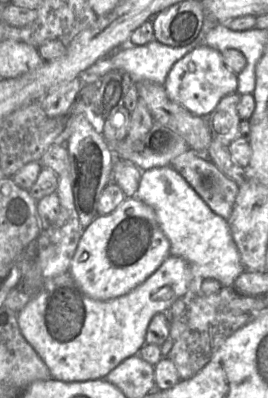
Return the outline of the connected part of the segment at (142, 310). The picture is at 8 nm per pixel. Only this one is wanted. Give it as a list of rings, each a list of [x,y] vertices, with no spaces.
[[[173,255],[168,256],[162,263],[162,265],[142,284],[123,296],[109,300],[96,300],[89,297],[80,289],[80,287],[76,284],[69,273],[64,273],[46,281],[38,295],[30,300],[25,305],[25,307],[17,313],[17,321],[22,335],[47,365],[53,379],[63,382],[83,382],[88,380],[104,379],[109,372],[116,368],[125,359],[139,354],[140,349],[146,344],[146,332],[151,319],[158,313],[167,313],[172,304],[179,298],[183,297],[186,306],[188,306],[190,301],[194,297],[199,295],[200,283],[201,282],[198,282],[196,279],[193,278],[188,263],[184,259]]]

